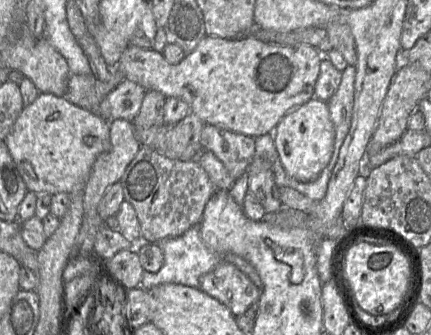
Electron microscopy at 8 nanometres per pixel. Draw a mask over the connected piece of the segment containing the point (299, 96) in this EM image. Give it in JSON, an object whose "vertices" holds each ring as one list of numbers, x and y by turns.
{"vertices":[[206,35,196,46,196,48,177,65,168,63,162,53,154,49,143,49,134,45,129,45,121,54,115,69,119,70,124,78,141,85,146,91,158,91,169,97,177,97,185,101,191,112,197,115,205,124,214,125,220,128,230,130,235,133,244,134,251,137,264,135,271,130,275,130,279,121,291,110,305,104,314,97,315,84,320,73,320,64,323,55,311,45,298,44,298,45,279,45,274,43,267,43,253,36,241,36,234,39,224,39,217,36]]}

